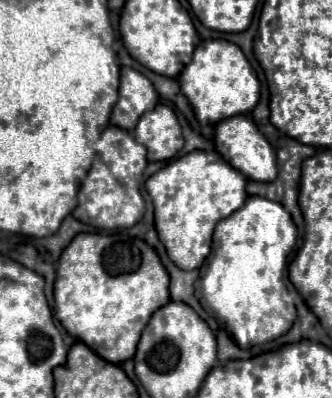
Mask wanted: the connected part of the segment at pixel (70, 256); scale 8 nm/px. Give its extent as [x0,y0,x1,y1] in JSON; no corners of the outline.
[54,233,170,365]

